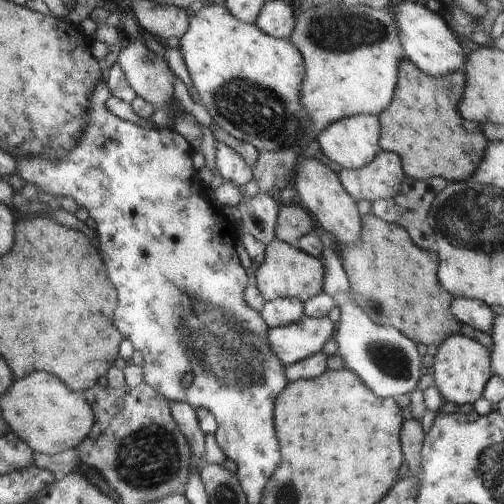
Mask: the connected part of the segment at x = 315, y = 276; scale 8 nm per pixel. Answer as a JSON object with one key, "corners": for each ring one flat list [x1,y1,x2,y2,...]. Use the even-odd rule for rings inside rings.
{"corners":[[274,239,265,248,265,257,255,272,256,286,266,301,281,298,295,298,305,303,323,290,325,268,321,260,306,254,287,242]]}

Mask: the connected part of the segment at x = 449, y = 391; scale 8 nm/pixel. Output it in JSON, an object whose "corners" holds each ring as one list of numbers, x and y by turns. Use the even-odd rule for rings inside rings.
{"corners":[[462,333,450,335,444,339,444,342,441,342,430,367,435,378,435,386,442,394,445,402,452,402,452,404,459,406,466,403,474,404,483,396,486,383,493,375,491,352,477,340,468,338]]}

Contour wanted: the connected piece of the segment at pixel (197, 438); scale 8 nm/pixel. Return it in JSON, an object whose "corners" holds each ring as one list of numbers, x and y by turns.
{"corners":[[172,403,171,413,178,428,189,442,193,455,201,459,204,458,205,434,198,424,197,409,193,409,188,403]]}

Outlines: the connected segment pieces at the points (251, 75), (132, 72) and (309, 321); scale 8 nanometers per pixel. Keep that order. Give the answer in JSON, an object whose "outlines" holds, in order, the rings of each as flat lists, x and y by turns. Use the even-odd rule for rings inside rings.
{"outlines":[[[213,2,195,8,195,13,189,18,186,34,179,39,178,50,199,94,199,102,206,107,220,129,238,140,252,143,260,154,281,151,296,143,303,144,303,134,309,127,300,106,300,82,304,78,304,62,300,51,289,40,268,36,255,22,239,21,225,6]],[[138,40,121,48,117,61,130,88,158,108,172,99,176,76,160,55]],[[328,316,302,317,295,324,268,329,267,341,272,352,285,366,319,353,335,334,335,327]]]}

